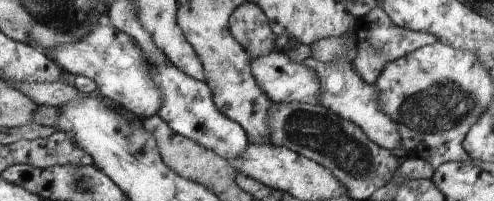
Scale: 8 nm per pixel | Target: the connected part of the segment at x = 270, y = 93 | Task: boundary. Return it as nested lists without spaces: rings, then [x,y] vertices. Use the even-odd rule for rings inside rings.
[[[273,50],[265,56],[251,60],[250,68],[257,82],[257,86],[274,103],[303,103],[316,104],[320,95],[315,73],[303,66],[303,63],[291,61],[289,55]]]

